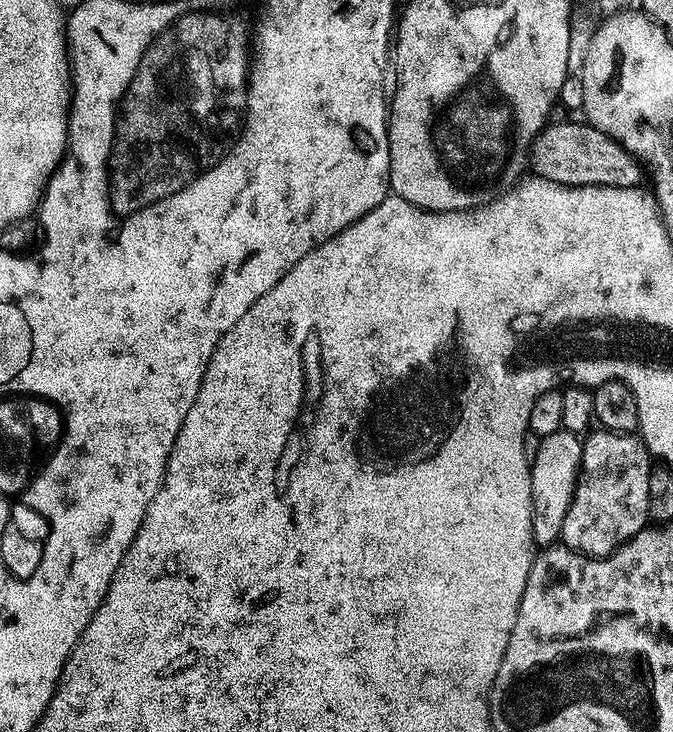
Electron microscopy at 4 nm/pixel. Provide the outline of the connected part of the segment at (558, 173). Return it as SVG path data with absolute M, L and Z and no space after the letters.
M549 123L536 135L530 153L531 171L539 179L570 186L635 188L641 183L639 167L637 157L591 123Z

